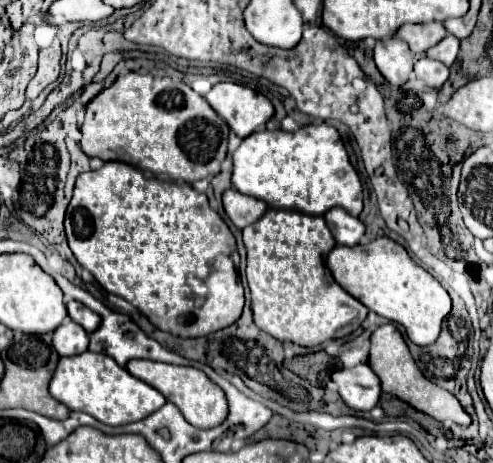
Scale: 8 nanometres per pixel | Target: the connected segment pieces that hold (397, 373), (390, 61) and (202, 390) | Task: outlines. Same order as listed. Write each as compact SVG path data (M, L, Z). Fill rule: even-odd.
M384 324L380 326L372 336L370 336L370 356L368 356L368 366L378 374L380 382L382 382L382 390L388 394L398 396L400 400L408 402L410 406L414 406L416 410L432 416L434 420L442 422L442 420L452 420L456 424L470 424L470 416L468 412L460 406L460 402L444 388L432 384L430 380L426 380L422 376L422 372L418 370L418 366L414 364L410 350L402 338L402 334L398 332L398 328L394 324Z
M384 38L376 42L374 62L390 84L404 84L412 72L412 52L400 38Z
M130 360L128 362L128 372L142 382L148 382L152 388L156 388L164 398L172 404L178 406L182 416L198 428L214 428L224 422L226 418L226 396L210 378L196 368L190 366L174 366L174 364L164 364L164 362L154 362L154 360Z

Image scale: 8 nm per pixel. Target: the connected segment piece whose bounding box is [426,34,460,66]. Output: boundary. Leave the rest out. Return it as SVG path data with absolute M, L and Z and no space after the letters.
M448 34L442 42L438 42L436 46L432 46L426 56L428 58L434 58L434 60L440 60L444 62L446 66L452 66L452 62L456 60L456 54L458 54L458 48L460 48L460 40L452 34Z

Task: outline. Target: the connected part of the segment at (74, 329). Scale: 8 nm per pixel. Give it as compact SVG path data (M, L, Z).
M64 320L52 334L52 344L60 356L74 356L88 350L88 334L72 320Z

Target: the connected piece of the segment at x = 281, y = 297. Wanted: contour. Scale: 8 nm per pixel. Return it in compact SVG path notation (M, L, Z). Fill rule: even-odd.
M268 208L266 214L258 222L246 226L242 234L248 252L246 276L252 292L252 312L254 322L260 330L268 332L270 336L282 342L288 340L298 346L318 346L326 340L344 338L352 334L364 322L368 308L362 306L350 294L346 294L346 290L342 290L334 282L330 270L326 268L326 256L336 246L336 242L322 216L308 216L296 210Z

